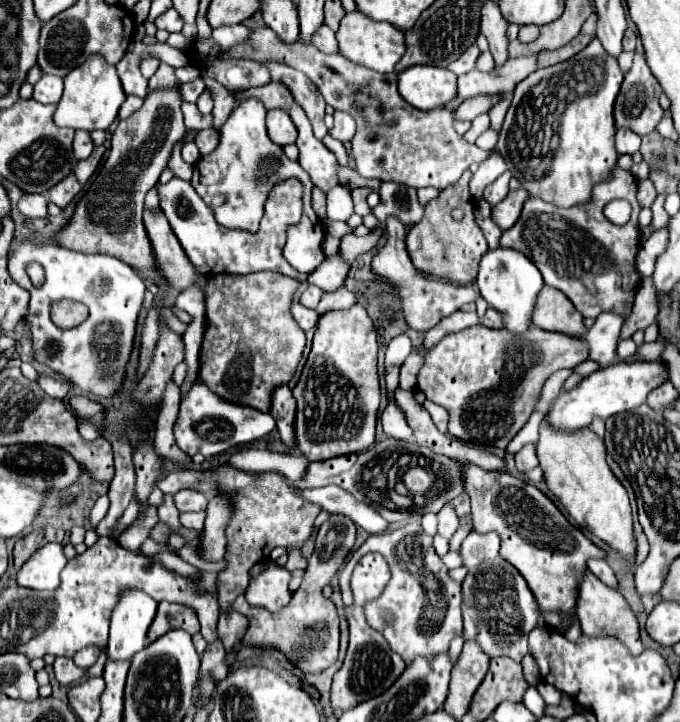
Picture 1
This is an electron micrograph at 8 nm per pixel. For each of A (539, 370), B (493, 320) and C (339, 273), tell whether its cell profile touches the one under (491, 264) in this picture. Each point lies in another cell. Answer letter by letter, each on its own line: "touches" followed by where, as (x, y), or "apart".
A: touches (516, 333)
B: touches (498, 312)
C: apart

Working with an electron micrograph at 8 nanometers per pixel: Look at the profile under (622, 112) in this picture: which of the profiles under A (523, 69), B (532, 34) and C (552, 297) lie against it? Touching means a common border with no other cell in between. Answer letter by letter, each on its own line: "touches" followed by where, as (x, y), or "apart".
A: apart
B: apart
C: apart

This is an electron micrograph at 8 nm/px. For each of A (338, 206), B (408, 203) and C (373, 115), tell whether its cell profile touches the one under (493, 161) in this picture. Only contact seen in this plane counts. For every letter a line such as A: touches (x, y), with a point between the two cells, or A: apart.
A: apart
B: apart
C: touches (487, 157)

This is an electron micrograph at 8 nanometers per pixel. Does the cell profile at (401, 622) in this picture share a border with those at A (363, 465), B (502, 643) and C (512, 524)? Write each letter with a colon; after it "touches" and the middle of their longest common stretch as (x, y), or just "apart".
A: touches (410, 522)
B: touches (460, 608)
C: apart

